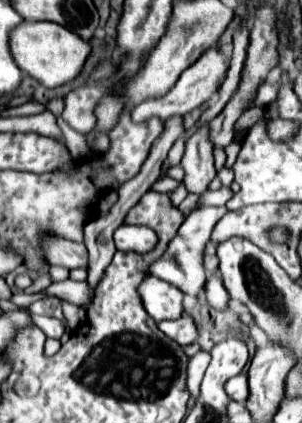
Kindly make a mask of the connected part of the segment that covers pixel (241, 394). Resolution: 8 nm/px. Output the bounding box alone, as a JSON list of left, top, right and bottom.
[226,373,248,403]

